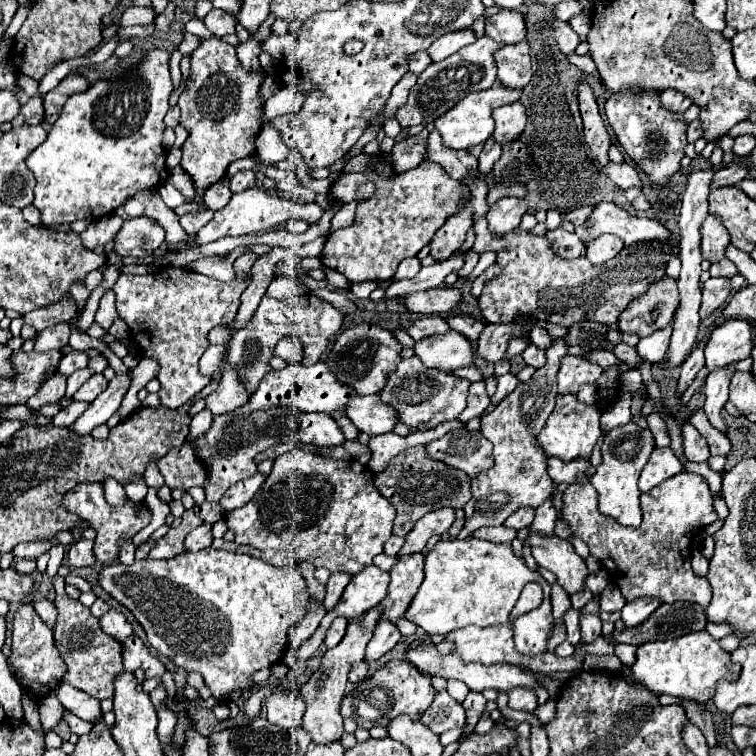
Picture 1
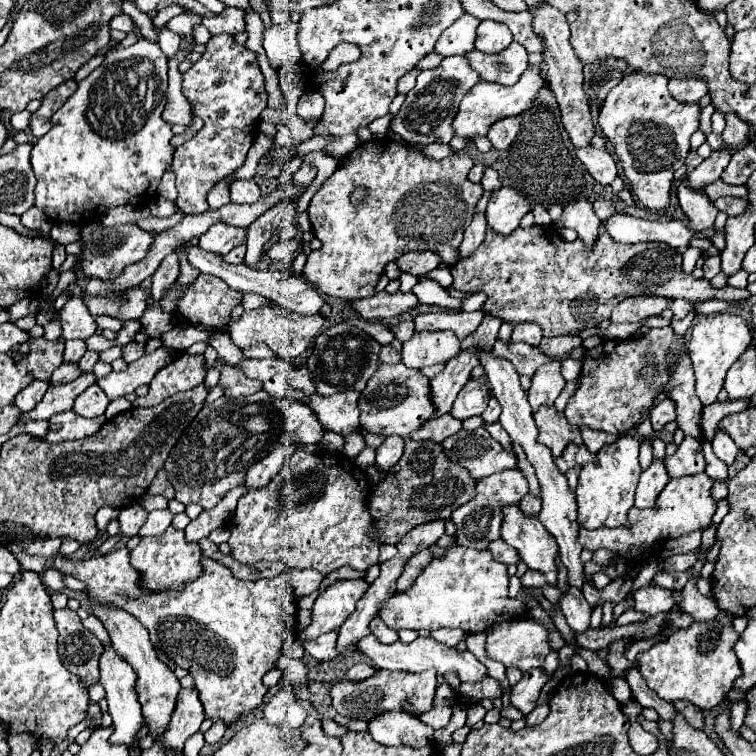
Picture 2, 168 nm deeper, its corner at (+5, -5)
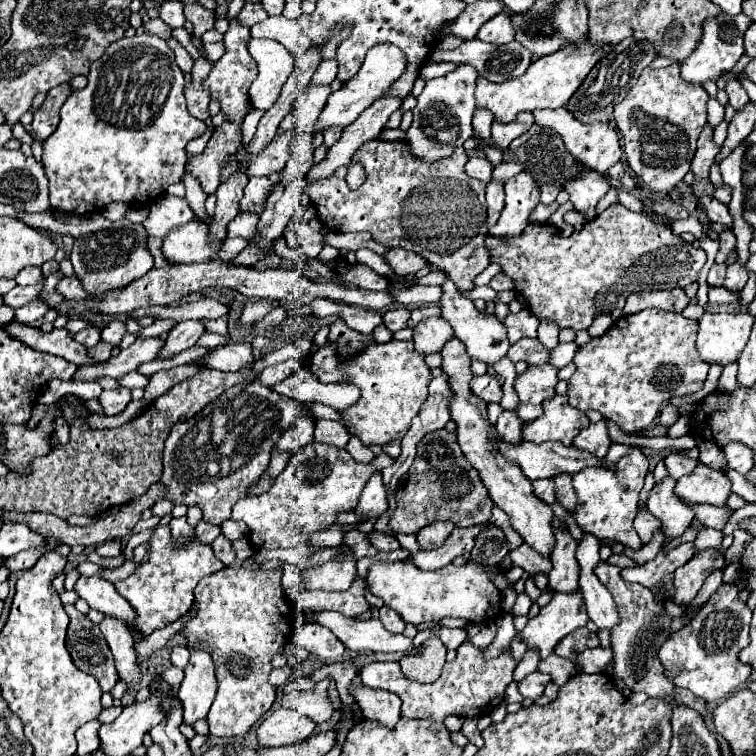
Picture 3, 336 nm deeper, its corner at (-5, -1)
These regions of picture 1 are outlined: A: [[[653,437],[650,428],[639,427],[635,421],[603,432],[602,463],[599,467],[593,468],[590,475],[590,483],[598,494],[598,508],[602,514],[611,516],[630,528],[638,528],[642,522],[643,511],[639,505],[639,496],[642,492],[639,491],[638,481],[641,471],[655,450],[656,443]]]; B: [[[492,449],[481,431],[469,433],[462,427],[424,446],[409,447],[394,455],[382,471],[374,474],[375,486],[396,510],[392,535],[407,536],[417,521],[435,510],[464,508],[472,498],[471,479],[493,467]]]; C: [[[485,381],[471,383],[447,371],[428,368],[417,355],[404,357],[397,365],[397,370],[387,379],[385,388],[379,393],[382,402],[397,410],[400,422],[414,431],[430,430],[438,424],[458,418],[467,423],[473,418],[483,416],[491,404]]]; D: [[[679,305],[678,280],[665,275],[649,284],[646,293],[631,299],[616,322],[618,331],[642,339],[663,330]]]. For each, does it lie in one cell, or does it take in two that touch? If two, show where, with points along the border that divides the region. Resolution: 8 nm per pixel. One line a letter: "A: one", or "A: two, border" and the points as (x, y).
A: one
B: two, border (424, 446), (425, 451), (435, 460), (461, 469), (470, 479)
C: two, border (472, 383), (468, 387), (466, 406), (458, 417)
D: one

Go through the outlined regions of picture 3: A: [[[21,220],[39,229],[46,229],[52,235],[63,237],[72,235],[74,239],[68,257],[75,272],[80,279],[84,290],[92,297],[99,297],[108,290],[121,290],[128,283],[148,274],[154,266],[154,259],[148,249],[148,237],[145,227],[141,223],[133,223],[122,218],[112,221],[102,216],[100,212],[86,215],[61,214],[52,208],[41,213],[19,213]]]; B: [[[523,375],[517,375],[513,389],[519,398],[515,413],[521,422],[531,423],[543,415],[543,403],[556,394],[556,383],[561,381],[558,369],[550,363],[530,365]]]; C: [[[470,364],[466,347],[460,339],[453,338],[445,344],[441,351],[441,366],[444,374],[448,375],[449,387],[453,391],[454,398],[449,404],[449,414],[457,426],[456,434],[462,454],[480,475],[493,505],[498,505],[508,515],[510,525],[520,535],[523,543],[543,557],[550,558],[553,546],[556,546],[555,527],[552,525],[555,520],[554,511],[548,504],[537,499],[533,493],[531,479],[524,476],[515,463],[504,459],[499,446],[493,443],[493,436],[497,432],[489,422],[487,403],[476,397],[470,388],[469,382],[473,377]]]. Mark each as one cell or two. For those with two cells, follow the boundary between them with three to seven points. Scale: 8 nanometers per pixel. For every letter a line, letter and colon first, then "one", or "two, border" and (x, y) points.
A: one
B: one
C: one

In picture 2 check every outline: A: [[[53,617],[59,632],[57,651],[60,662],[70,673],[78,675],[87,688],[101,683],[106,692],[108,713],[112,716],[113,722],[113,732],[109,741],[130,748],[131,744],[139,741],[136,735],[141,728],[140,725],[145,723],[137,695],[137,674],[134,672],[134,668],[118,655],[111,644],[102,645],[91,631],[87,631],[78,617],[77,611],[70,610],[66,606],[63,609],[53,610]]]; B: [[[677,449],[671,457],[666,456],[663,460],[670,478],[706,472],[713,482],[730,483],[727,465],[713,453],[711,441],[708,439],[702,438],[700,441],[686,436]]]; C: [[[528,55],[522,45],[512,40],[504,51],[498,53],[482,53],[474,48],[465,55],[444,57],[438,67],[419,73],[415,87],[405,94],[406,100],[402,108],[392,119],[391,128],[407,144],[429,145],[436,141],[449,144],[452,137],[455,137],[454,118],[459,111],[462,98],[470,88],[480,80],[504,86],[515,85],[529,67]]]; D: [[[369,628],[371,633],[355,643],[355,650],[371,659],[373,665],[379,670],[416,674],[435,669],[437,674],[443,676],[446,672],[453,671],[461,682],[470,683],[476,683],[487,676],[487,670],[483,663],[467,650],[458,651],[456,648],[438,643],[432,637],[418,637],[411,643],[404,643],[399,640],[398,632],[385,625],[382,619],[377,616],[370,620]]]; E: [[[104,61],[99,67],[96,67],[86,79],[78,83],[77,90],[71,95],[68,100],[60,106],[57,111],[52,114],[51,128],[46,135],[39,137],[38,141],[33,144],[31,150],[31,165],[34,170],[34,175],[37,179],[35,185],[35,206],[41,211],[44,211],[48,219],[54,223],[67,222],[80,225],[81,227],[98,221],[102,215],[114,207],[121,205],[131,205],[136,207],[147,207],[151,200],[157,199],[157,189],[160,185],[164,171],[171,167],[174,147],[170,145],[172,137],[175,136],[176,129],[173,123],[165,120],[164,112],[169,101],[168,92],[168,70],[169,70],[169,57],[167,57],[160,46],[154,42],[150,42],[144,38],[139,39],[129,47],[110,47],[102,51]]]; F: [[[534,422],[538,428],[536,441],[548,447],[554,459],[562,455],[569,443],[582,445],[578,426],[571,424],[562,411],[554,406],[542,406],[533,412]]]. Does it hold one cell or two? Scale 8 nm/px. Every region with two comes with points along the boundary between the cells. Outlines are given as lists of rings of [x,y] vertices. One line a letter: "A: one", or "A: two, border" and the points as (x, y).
A: two, border (103, 645), (98, 659), (99, 681)
B: two, border (700, 441), (703, 456), (704, 471)
C: two, border (465, 55), (469, 66), (480, 79)
D: two, border (371, 633), (381, 642), (388, 643), (398, 640)
E: one
F: one

